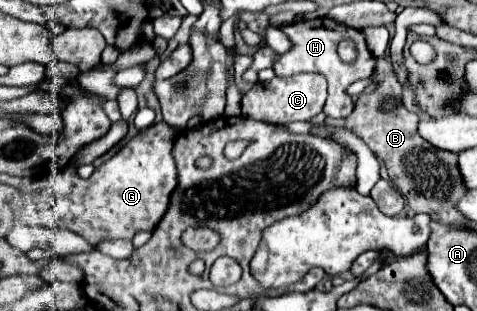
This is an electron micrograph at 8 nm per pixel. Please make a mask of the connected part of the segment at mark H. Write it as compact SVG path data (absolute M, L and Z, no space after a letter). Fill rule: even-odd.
M320 17L320 19L312 19L312 21L298 21L298 23L292 23L292 25L284 25L280 27L294 43L294 49L280 55L280 59L276 61L274 65L274 71L278 77L290 77L290 75L296 75L296 73L322 73L328 81L328 103L326 103L326 115L328 117L346 117L352 113L354 109L354 101L352 97L346 93L346 89L358 81L358 79L366 79L374 73L376 69L376 57L372 55L372 51L368 49L368 43L364 45L360 41L360 35L364 35L360 29L354 29L354 27L348 27L348 25L342 25L330 17ZM342 39L358 39L356 41L356 47L358 47L358 59L356 63L352 65L346 65L340 61L338 53L336 53L336 47L338 47L338 41Z

